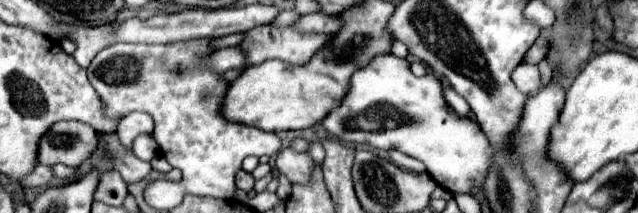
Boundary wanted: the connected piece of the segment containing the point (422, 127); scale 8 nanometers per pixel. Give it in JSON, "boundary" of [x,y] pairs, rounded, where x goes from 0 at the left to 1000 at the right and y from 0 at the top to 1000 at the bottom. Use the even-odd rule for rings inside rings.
{"boundary":[[[602,254],[602,263],[586,263],[571,319],[561,319],[552,347],[545,432],[539,441],[539,469],[530,488],[530,507],[524,507],[505,573],[508,610],[520,638],[527,638],[536,667],[545,676],[574,676],[583,695],[596,695],[596,704],[627,704],[658,761],[665,761],[668,808],[702,901],[715,911],[715,901],[727,901],[737,911],[740,873],[759,864],[759,826],[762,798],[771,770],[771,685],[762,657],[759,620],[752,610],[752,592],[740,563],[740,554],[721,554],[696,469],[693,441],[693,404],[690,385],[680,366],[677,338],[665,347],[665,357],[649,357],[643,329],[643,291],[633,272],[624,272],[618,254]],[[561,545],[571,554],[583,554],[596,545],[592,573],[592,610],[567,610],[567,601],[555,601],[555,573],[561,563]]]}

